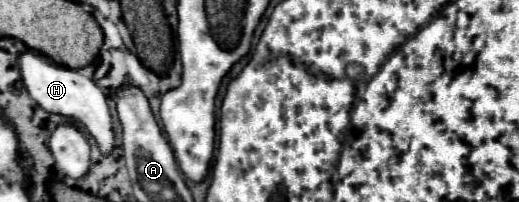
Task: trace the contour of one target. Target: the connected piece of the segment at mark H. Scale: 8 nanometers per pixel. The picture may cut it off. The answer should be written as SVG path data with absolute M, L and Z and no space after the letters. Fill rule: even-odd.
M36 50L22 52L18 58L18 66L20 66L20 74L22 74L22 82L26 90L46 112L62 114L66 118L80 122L96 138L104 154L114 150L114 130L112 130L110 108L106 104L104 92L90 78L82 76L78 70L54 64L50 58L46 58L44 54Z

